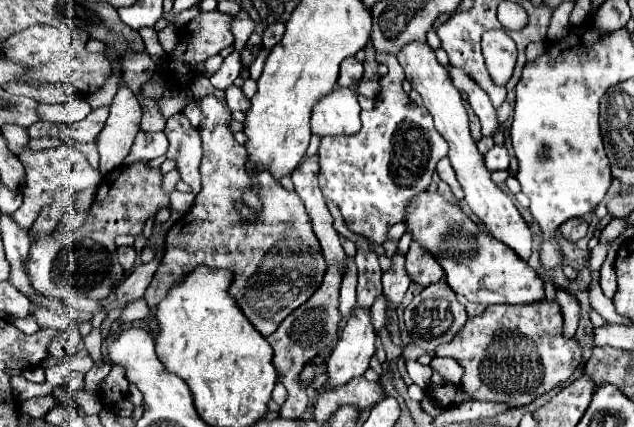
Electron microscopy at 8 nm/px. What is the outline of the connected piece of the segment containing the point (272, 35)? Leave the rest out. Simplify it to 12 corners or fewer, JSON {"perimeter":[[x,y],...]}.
{"perimeter":[[279,21],[269,23],[263,31],[263,47],[275,47],[285,33]]}

